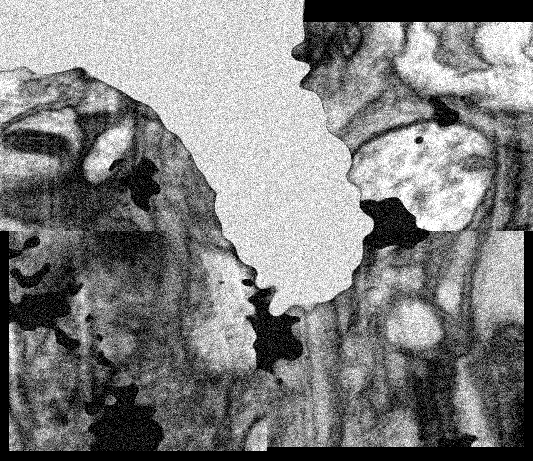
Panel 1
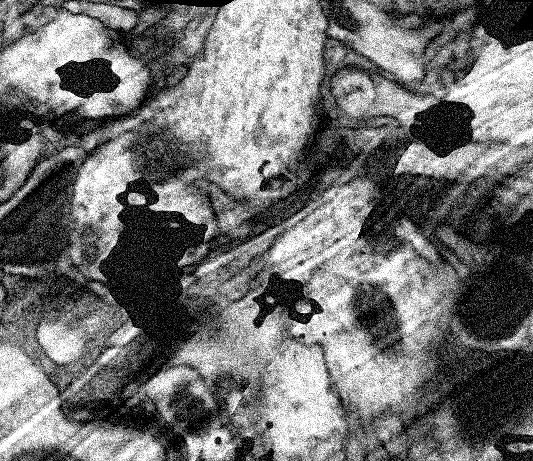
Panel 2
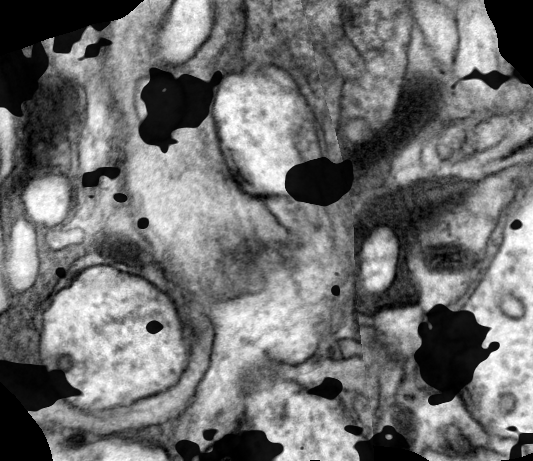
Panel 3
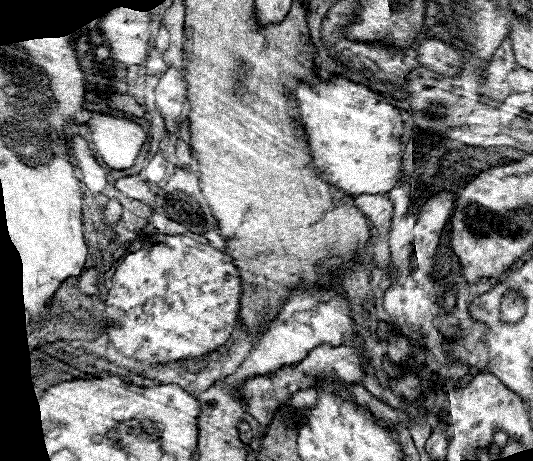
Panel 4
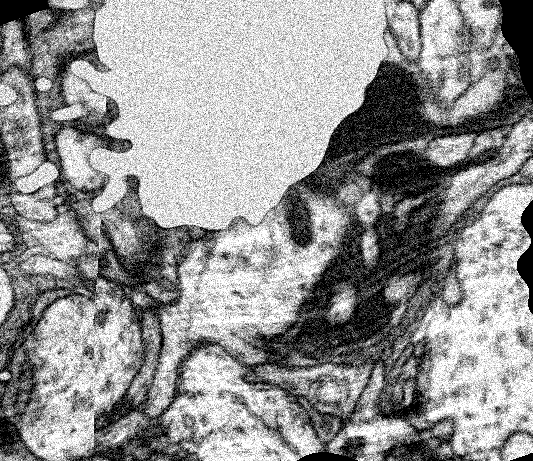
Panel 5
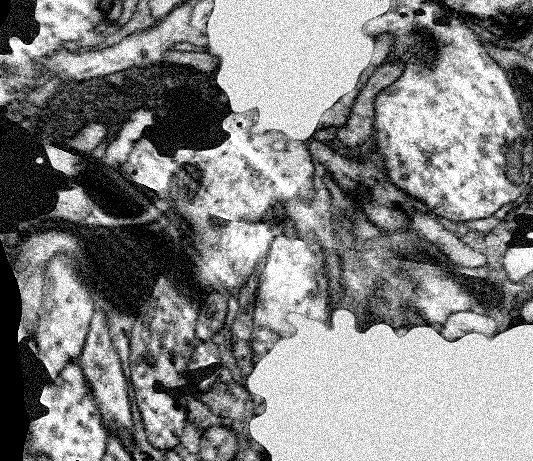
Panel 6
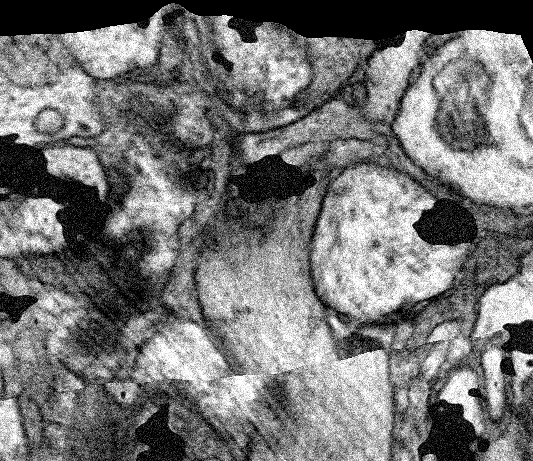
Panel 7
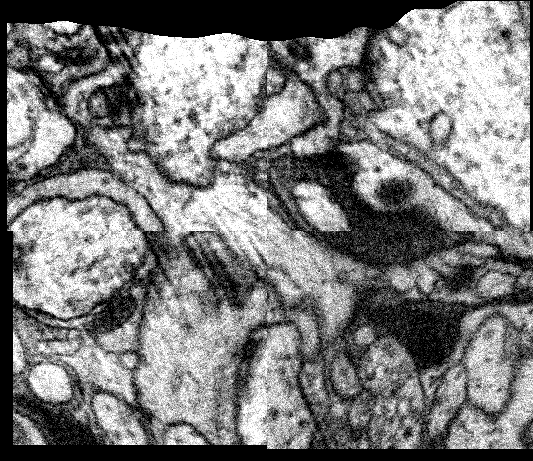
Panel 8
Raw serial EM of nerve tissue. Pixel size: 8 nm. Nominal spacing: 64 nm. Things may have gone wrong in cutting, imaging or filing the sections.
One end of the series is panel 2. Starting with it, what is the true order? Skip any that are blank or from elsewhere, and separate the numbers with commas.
2, 6, 5, 8, 3, 1, 4, 7

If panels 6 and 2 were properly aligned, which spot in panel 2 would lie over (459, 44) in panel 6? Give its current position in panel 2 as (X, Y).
(120, 148)

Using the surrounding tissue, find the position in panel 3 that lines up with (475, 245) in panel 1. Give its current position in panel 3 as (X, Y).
(13, 269)

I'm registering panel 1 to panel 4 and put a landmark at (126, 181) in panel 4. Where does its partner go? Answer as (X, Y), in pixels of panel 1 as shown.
(410, 290)

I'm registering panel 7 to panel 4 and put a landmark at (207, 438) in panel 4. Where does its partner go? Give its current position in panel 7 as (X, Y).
(396, 91)

